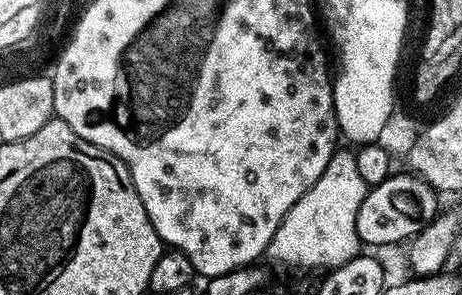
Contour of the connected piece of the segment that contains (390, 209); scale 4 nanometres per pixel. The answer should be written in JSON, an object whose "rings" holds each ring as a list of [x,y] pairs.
{"rings":[[[391,173],[380,184],[367,189],[364,200],[360,204],[360,212],[356,212],[356,232],[359,243],[370,246],[394,246],[397,242],[409,243],[430,221],[440,213],[439,195],[433,186],[429,186],[423,178],[413,173]]]}

